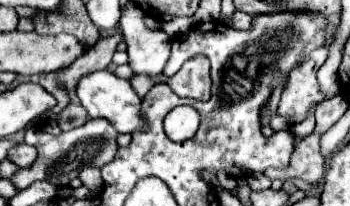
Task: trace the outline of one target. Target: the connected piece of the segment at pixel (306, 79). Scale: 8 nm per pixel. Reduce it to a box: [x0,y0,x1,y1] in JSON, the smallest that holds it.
[278,47,328,121]

